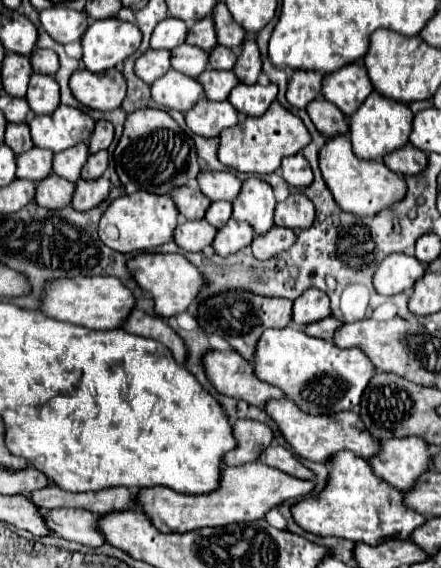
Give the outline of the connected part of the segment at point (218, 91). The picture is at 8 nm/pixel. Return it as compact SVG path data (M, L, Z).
M205 69L197 81L201 83L205 97L209 101L225 101L231 93L231 89L239 83L239 79L235 77L233 71L213 71L213 69Z

